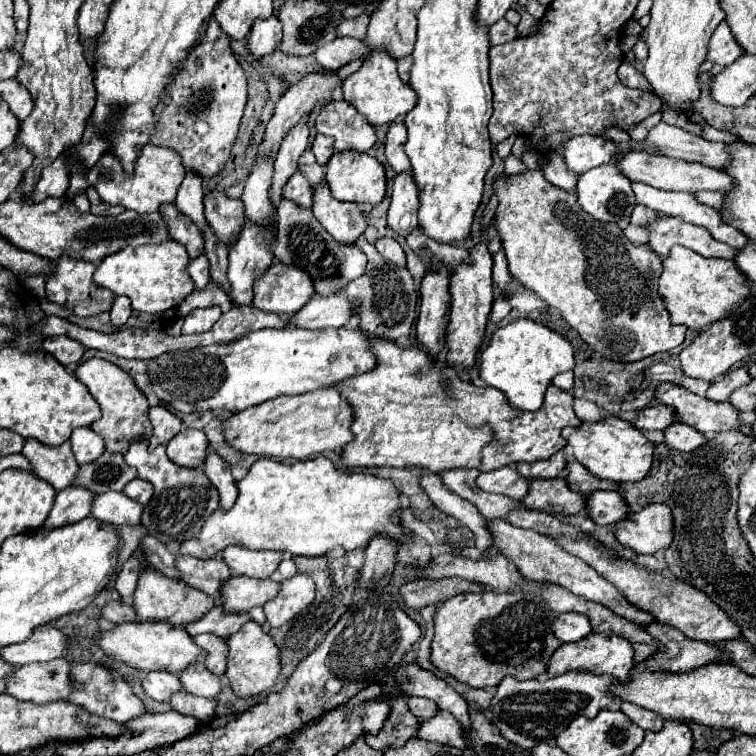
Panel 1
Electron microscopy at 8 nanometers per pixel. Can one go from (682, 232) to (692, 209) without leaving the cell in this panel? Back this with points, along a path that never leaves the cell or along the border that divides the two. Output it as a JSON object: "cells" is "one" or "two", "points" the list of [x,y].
{"cells":"two","points":[[660,214],[672,215],[682,219],[685,223],[704,227],[717,241],[726,243],[728,246],[733,247],[733,249],[738,250]]}

